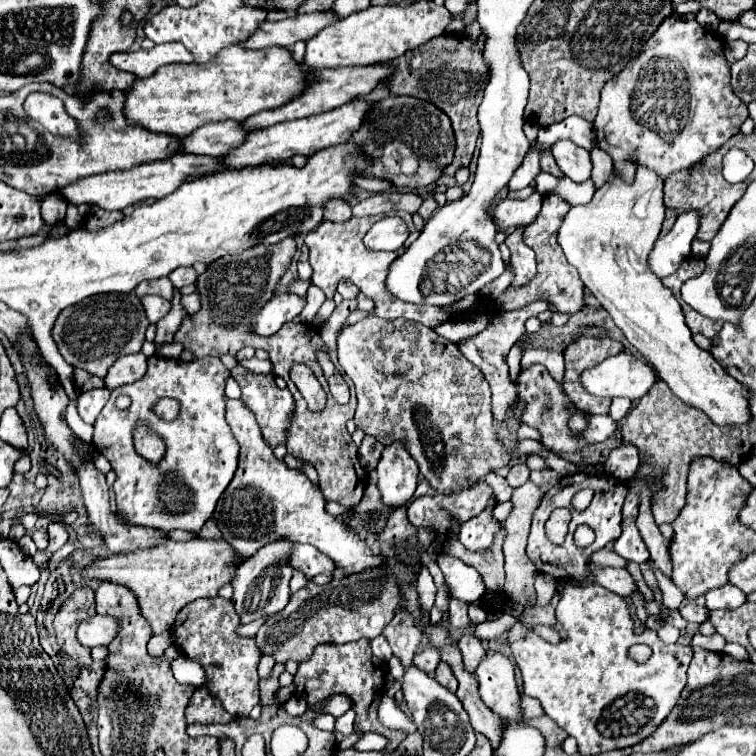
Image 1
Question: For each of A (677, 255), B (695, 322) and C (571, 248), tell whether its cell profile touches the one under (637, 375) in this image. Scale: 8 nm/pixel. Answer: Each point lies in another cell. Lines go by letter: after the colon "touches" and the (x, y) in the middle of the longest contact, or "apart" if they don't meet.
A: apart
B: apart
C: touches (652, 366)

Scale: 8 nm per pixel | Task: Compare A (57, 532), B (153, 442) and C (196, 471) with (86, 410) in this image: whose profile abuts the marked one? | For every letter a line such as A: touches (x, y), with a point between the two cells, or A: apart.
A: apart
B: apart
C: touches (102, 408)

